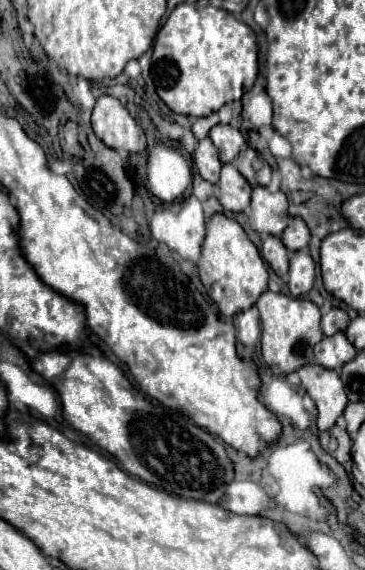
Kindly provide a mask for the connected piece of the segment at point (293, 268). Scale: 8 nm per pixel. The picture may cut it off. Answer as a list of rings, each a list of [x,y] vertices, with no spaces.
[[[307,249],[291,253],[289,259],[289,291],[293,297],[305,295],[315,281],[315,263]]]

